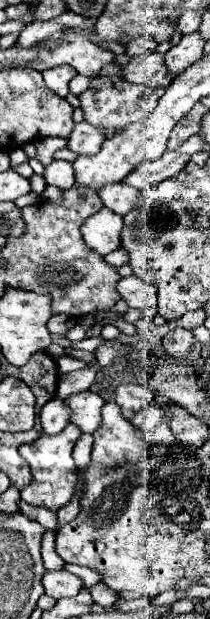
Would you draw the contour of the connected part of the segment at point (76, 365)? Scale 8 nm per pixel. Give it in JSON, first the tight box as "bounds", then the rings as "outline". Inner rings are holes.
{"bounds":[58,358,88,374],"outline":[[[60,358],[58,360],[58,368],[60,368],[60,372],[62,374],[68,374],[68,372],[74,372],[74,370],[82,370],[82,368],[86,368],[88,364],[84,362],[84,360],[72,360],[72,358]]]}

